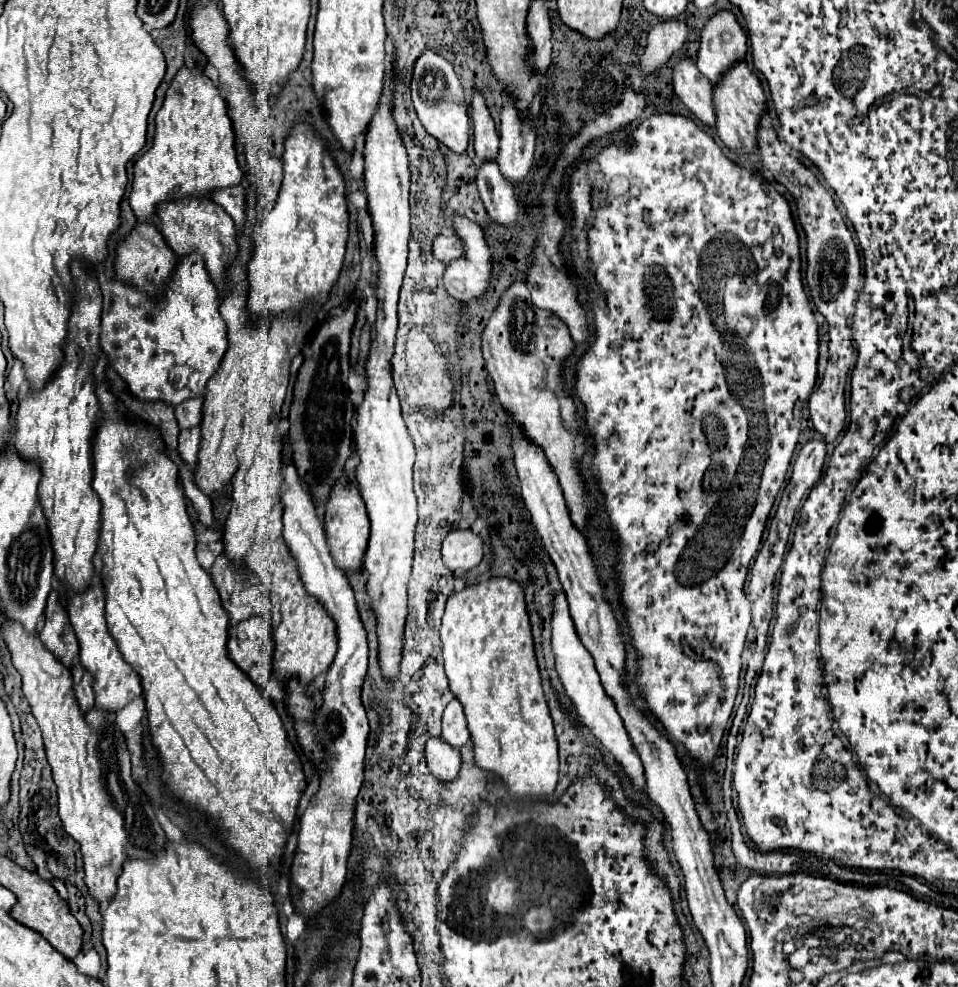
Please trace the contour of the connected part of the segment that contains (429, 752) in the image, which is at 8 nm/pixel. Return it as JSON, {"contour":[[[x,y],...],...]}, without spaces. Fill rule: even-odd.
{"contour":[[[431,738],[427,740],[427,748],[425,748],[425,760],[427,760],[427,768],[429,772],[439,778],[441,782],[451,782],[457,778],[459,774],[459,766],[461,766],[461,758],[459,754],[441,738]]]}

